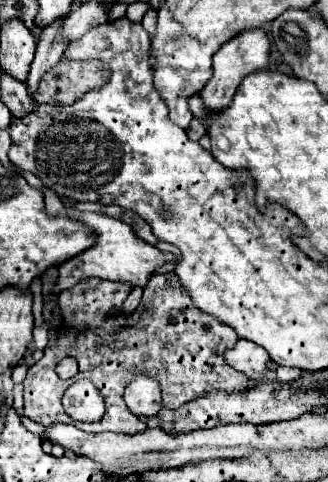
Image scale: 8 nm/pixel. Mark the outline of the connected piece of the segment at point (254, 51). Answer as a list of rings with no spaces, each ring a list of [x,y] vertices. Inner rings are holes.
[[[249,28],[249,30],[243,30],[239,32],[235,38],[231,38],[229,42],[225,42],[213,56],[213,76],[211,80],[205,84],[205,88],[201,90],[201,98],[203,98],[203,104],[209,108],[209,110],[221,110],[225,108],[237,86],[241,84],[241,80],[251,74],[251,72],[257,72],[257,70],[263,70],[267,68],[269,64],[269,38],[265,34],[263,28]],[[217,62],[217,66],[215,66]]]

